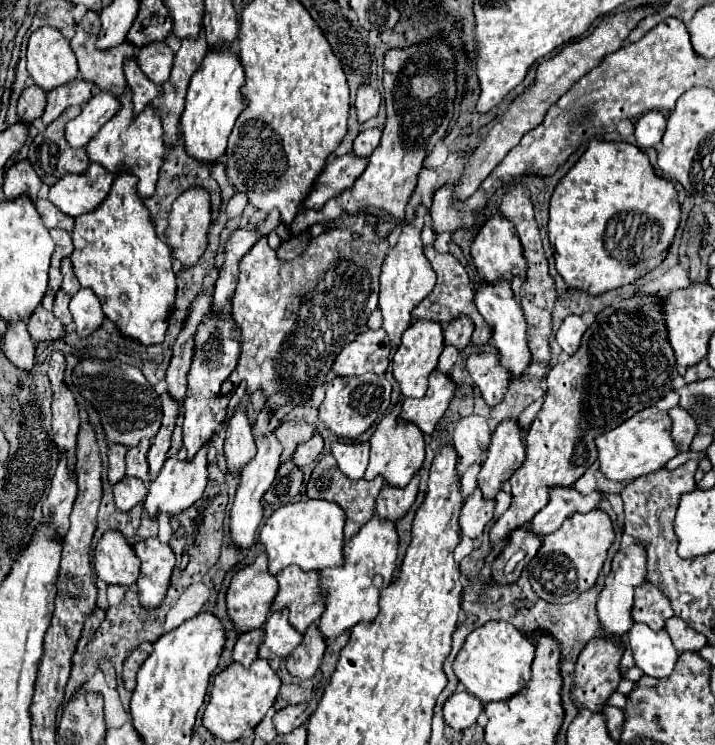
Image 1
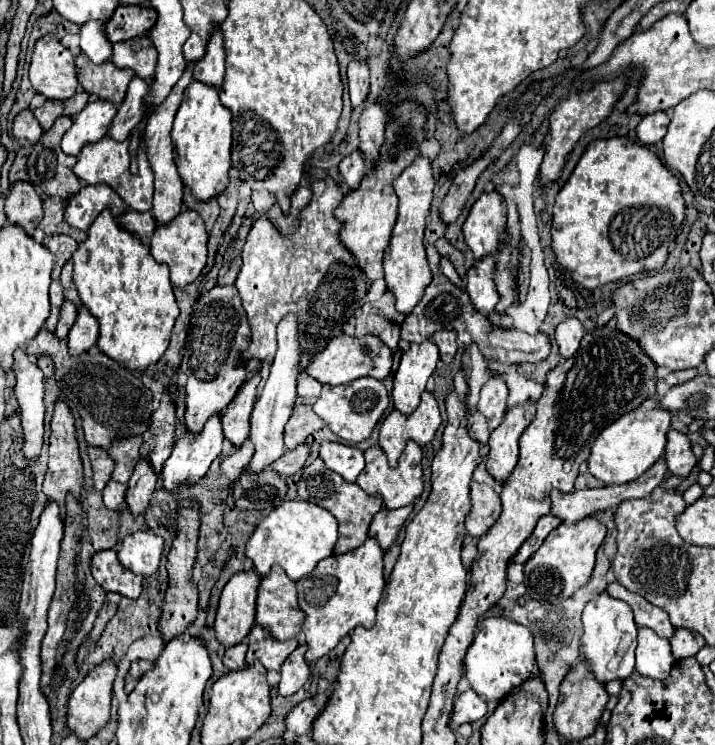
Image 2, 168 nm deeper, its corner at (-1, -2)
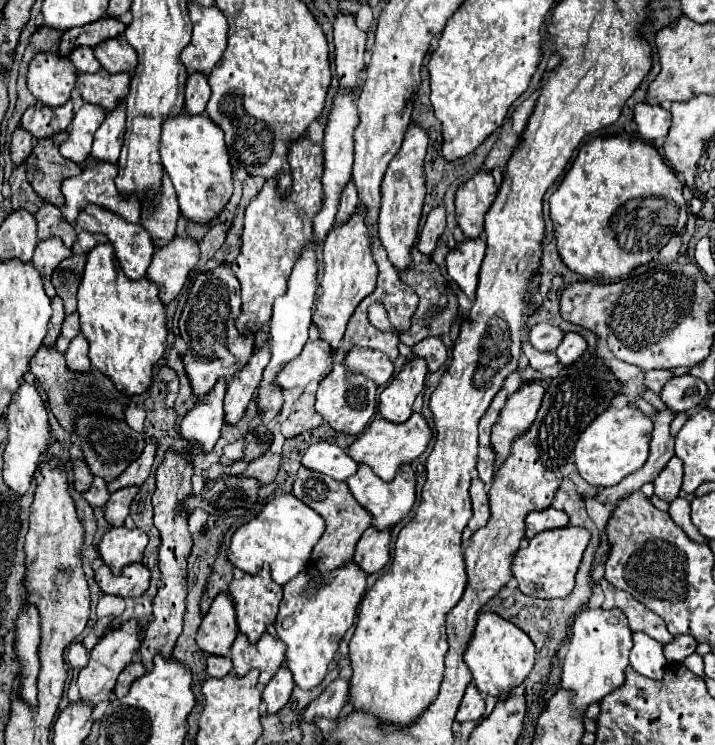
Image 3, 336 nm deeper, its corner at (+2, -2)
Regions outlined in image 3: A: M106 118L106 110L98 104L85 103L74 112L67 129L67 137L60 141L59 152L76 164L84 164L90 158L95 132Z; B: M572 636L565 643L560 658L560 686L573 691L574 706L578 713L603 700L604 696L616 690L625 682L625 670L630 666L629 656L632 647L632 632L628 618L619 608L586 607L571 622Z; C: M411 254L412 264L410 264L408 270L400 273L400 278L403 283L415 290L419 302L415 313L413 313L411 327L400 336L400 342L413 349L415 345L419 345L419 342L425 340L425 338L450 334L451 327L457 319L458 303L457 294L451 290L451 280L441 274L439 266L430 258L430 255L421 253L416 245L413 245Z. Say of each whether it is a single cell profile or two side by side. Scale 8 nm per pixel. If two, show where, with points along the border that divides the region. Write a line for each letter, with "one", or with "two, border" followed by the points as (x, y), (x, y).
A: one
B: one
C: one

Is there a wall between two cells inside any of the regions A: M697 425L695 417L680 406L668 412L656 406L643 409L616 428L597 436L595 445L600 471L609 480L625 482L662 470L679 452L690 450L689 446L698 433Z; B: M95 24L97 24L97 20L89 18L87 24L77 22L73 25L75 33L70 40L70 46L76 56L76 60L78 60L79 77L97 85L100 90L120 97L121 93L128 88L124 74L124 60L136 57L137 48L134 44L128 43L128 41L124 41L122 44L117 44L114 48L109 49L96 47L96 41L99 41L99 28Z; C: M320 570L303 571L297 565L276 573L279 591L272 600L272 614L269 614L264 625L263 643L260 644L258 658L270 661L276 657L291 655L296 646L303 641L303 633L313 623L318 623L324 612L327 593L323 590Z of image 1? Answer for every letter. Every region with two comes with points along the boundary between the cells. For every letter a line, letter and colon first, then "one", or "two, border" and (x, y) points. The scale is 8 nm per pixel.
A: two, border (668, 412), (671, 420), (670, 435), (680, 451)
B: one
C: two, border (272, 611), (285, 607), (287, 609), (288, 621), (302, 634)

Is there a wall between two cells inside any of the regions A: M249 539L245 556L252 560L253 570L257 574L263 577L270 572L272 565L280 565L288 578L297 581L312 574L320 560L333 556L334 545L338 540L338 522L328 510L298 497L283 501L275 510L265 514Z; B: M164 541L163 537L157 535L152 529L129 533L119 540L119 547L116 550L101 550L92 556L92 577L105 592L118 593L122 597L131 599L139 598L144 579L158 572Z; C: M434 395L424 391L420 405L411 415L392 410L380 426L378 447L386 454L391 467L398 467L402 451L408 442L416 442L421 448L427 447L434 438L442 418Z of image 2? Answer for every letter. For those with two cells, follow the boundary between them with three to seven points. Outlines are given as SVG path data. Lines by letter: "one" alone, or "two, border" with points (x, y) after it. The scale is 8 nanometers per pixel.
A: one
B: two, border (116, 550), (116, 557), (119, 562), (144, 578)
C: one

